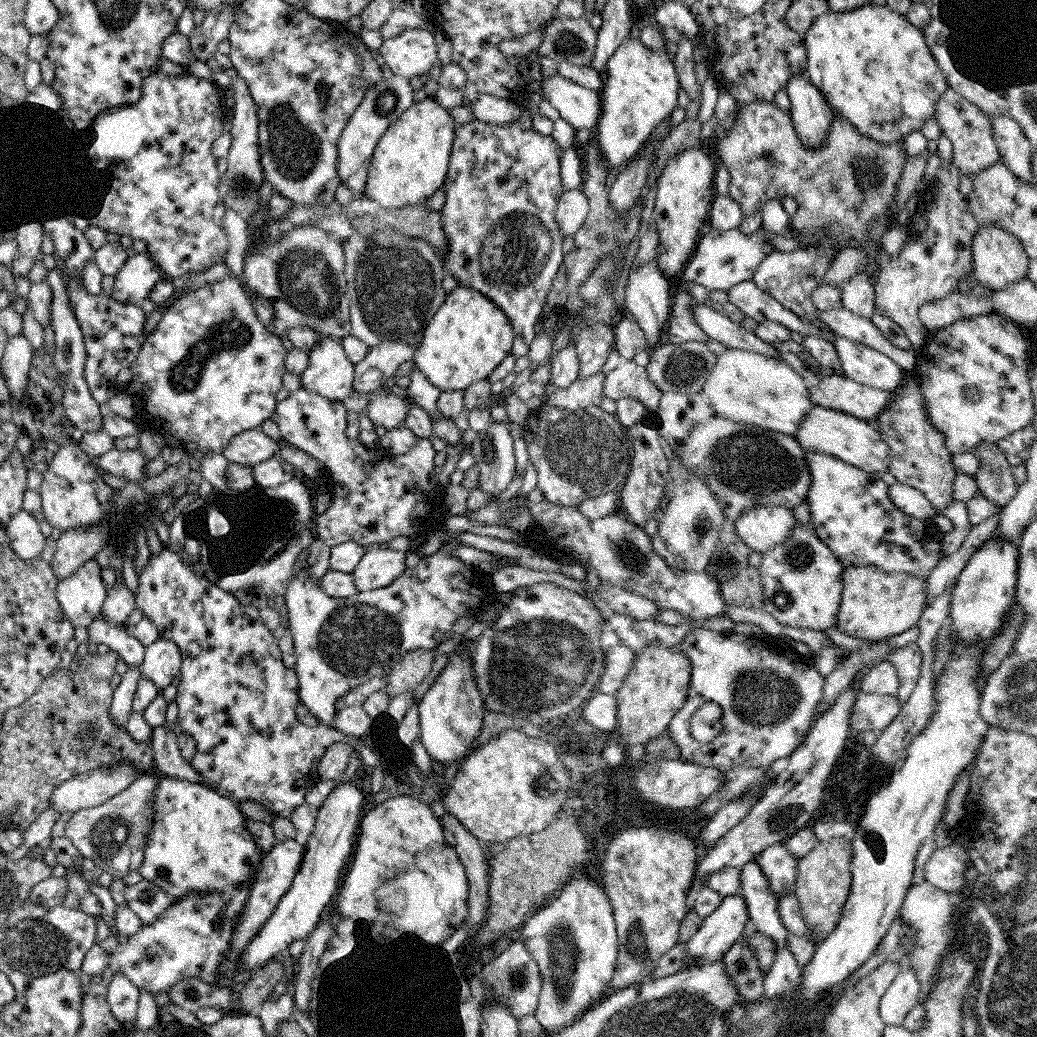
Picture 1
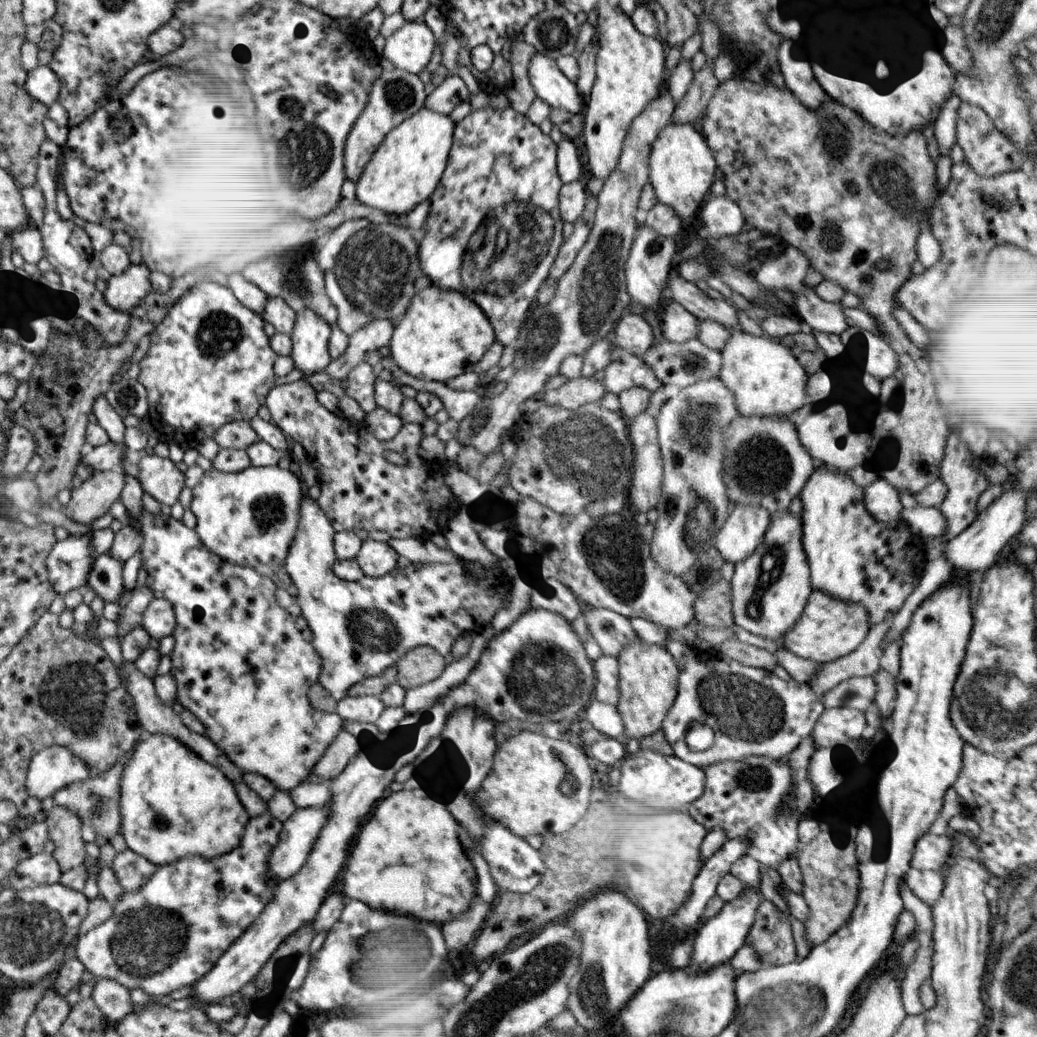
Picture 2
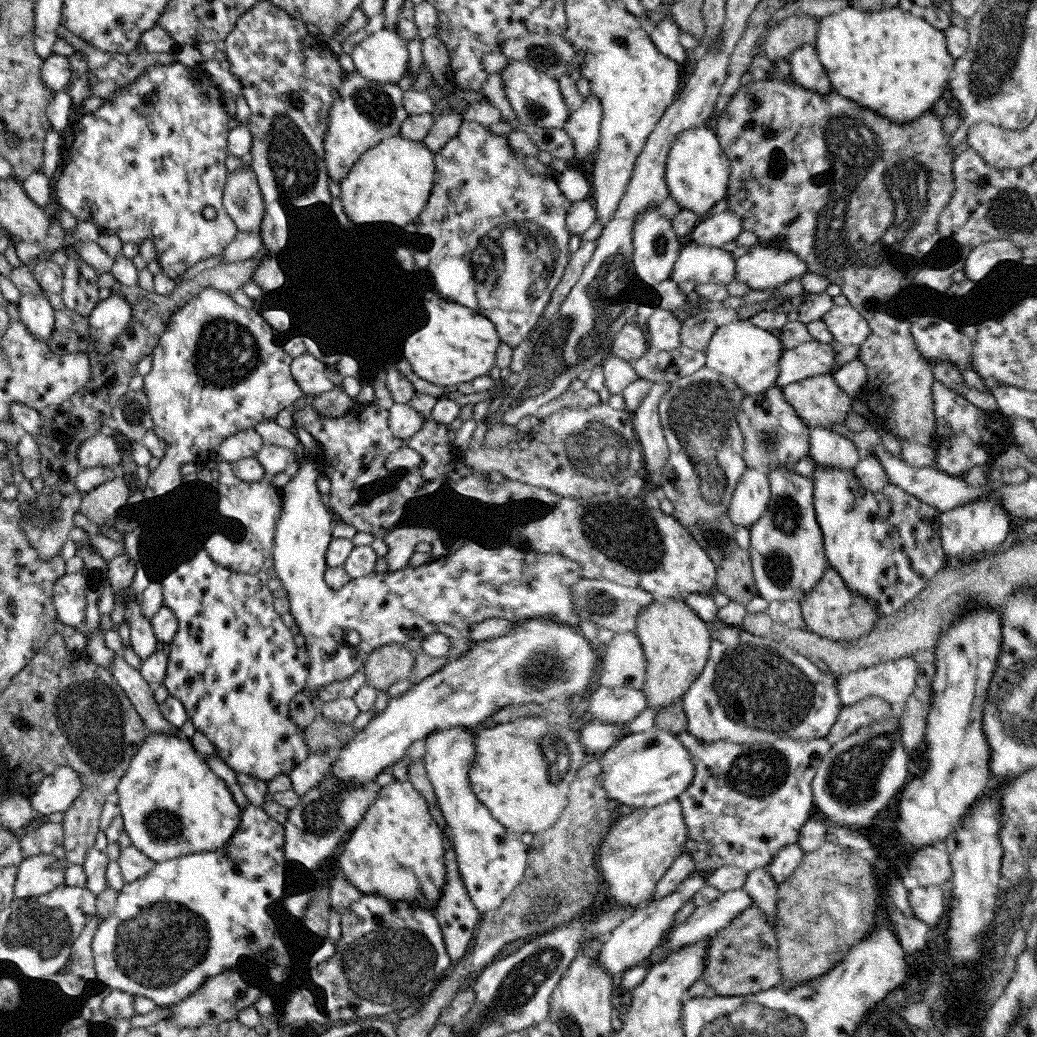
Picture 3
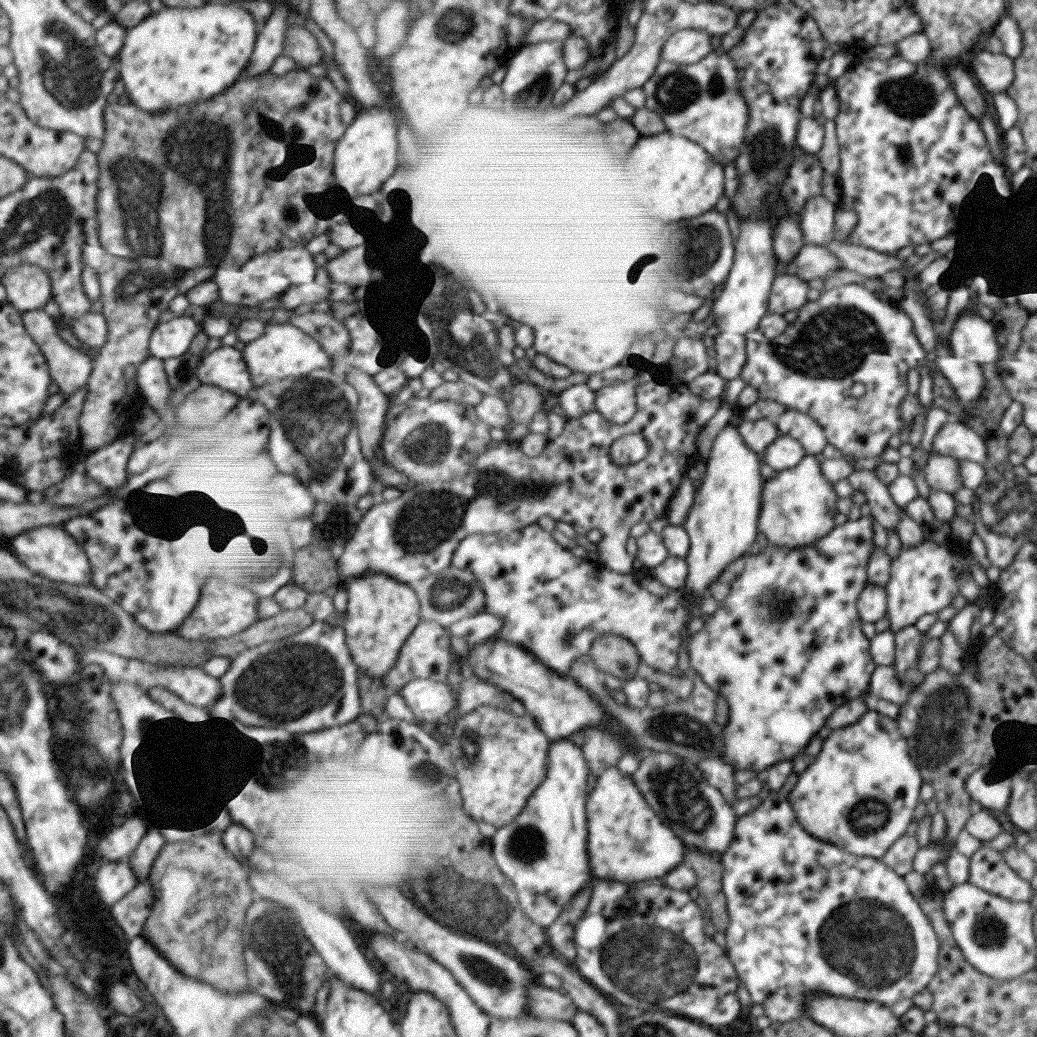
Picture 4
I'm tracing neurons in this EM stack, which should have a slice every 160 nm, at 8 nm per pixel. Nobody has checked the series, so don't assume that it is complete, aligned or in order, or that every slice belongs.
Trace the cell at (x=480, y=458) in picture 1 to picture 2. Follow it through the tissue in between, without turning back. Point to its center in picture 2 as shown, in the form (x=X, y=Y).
(x=591, y=296)

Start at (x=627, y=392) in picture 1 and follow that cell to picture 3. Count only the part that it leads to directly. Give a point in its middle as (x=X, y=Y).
(x=618, y=374)

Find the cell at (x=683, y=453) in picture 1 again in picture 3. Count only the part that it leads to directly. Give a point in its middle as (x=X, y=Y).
(x=774, y=435)

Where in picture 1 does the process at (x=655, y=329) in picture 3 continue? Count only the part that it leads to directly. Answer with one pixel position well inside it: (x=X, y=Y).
(x=683, y=327)

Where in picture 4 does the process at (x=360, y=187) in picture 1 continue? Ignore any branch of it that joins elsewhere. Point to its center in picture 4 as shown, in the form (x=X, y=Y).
(x=700, y=102)

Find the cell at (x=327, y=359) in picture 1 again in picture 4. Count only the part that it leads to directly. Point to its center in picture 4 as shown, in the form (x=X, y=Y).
(x=742, y=303)

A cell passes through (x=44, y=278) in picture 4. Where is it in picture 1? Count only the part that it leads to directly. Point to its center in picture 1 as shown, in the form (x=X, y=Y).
(x=998, y=257)

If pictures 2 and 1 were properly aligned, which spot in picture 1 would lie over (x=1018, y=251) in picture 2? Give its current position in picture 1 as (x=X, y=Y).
(x=1004, y=252)

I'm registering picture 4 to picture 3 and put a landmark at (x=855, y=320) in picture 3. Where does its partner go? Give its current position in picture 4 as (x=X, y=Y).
(x=161, y=338)

